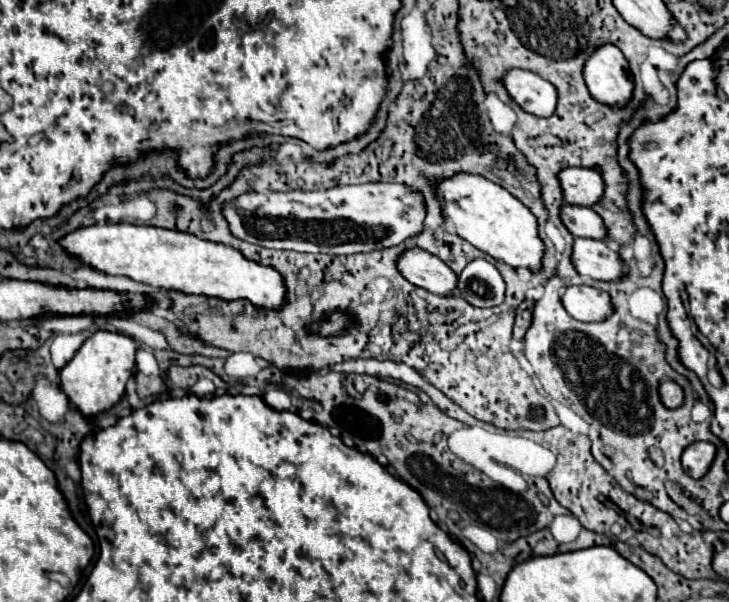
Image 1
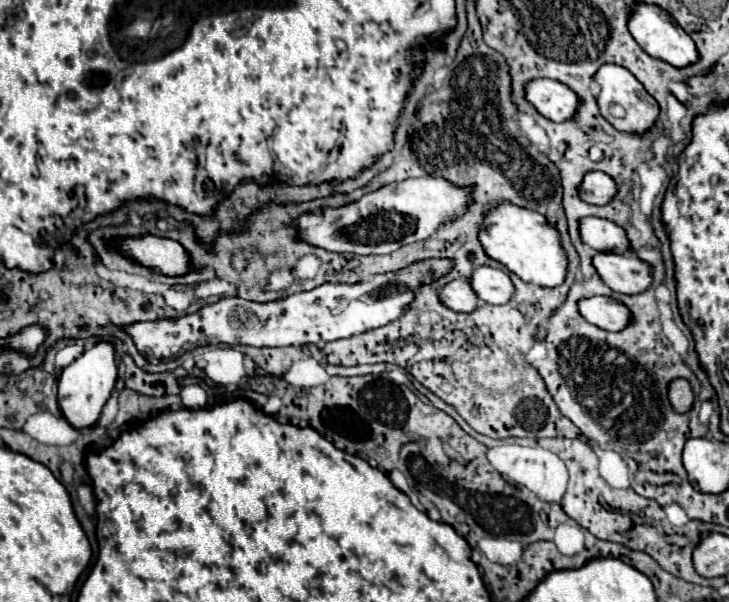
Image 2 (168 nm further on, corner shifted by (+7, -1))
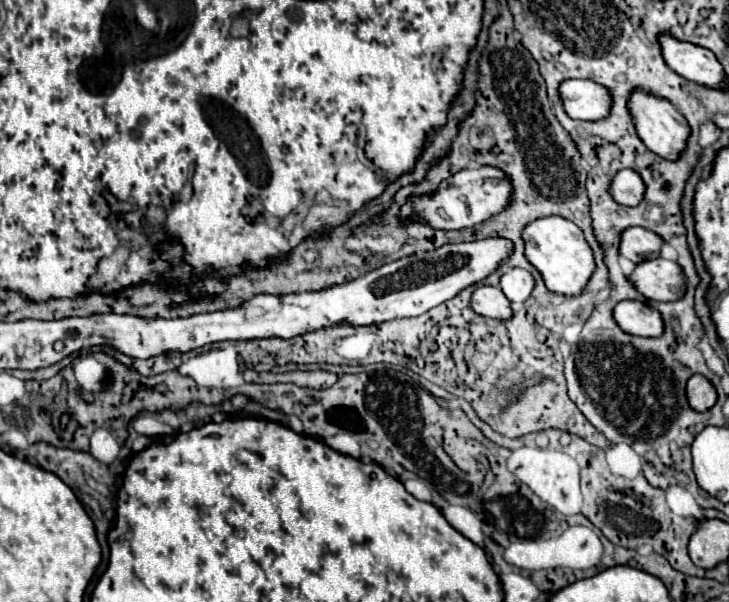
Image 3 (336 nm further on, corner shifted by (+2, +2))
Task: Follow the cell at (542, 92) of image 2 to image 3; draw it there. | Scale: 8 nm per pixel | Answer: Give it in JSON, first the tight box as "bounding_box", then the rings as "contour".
{"bounding_box":[559,80,611,120],"contour":[[[565,80],[559,88],[565,112],[575,120],[603,120],[611,110],[611,90],[593,80]]]}

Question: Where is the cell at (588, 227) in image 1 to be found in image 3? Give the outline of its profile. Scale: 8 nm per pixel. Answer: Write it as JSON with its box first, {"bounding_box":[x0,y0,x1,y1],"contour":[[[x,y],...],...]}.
{"bounding_box":[619,228,665,264],"contour":[[[627,228],[621,234],[619,254],[635,264],[641,264],[645,260],[659,258],[663,244],[665,240],[647,228]]]}

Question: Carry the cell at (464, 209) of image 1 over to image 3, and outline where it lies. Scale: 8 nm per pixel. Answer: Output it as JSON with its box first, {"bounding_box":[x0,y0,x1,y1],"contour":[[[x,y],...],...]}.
{"bounding_box":[523,216,597,296],"contour":[[[547,216],[545,220],[537,220],[529,224],[529,228],[525,228],[523,232],[523,240],[525,240],[525,252],[529,256],[529,262],[541,272],[551,292],[563,296],[579,296],[585,290],[597,266],[595,266],[593,250],[587,244],[577,224],[561,216]]]}

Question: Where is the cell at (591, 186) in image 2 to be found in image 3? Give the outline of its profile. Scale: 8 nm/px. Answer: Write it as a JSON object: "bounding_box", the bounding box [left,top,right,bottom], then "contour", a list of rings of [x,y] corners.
{"bounding_box":[611,168,645,206],"contour":[[[625,168],[621,170],[611,184],[611,196],[623,206],[637,206],[645,196],[645,182],[639,172]]]}

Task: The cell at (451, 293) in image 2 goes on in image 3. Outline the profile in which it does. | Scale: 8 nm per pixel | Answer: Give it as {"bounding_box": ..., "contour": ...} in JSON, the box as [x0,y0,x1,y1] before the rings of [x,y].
{"bounding_box":[471,286,513,320],"contour":[[[479,286],[471,298],[471,308],[481,316],[497,320],[509,320],[513,316],[511,302],[501,292],[501,288],[493,286]]]}

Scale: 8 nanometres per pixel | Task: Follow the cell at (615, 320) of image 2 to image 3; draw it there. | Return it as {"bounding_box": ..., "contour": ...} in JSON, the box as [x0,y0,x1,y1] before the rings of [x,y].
{"bounding_box":[613,300,665,338],"contour":[[[625,300],[615,306],[613,312],[617,324],[623,332],[641,338],[659,338],[665,332],[665,322],[659,310],[645,302]]]}

